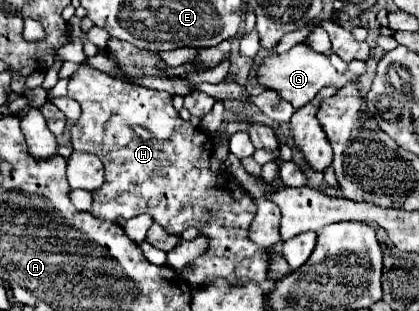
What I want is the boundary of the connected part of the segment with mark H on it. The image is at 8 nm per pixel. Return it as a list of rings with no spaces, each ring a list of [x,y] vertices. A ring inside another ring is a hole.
[[[80,64],[78,72],[70,78],[68,96],[74,98],[82,114],[70,126],[70,142],[74,150],[86,150],[96,154],[106,172],[104,184],[92,192],[94,204],[90,214],[102,220],[118,220],[118,218],[132,218],[138,214],[150,214],[154,222],[158,222],[168,234],[182,234],[186,228],[198,228],[200,236],[208,238],[208,250],[196,258],[190,266],[190,274],[186,282],[192,288],[208,286],[214,278],[224,278],[228,284],[248,284],[256,282],[262,290],[270,288],[268,282],[268,254],[264,248],[256,246],[248,240],[248,224],[256,214],[254,198],[240,186],[240,182],[230,174],[214,174],[210,170],[210,156],[212,156],[212,138],[210,134],[204,136],[200,128],[194,128],[190,122],[184,122],[176,108],[172,106],[172,96],[166,92],[146,90],[128,82],[120,82],[110,78],[108,74]]]

